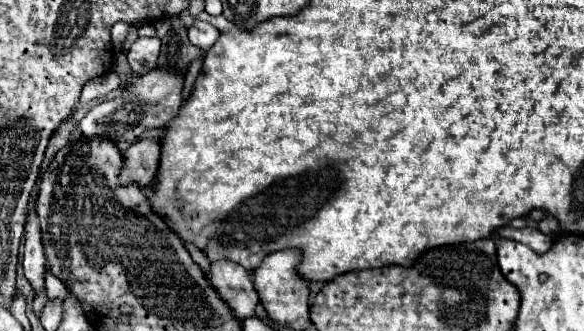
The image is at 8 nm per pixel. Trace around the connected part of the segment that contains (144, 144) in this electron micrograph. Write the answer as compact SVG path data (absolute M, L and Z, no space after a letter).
M141 139L133 143L125 151L125 167L119 175L121 183L137 183L139 187L149 185L155 179L155 171L159 169L159 157L161 157L161 145L155 139Z

